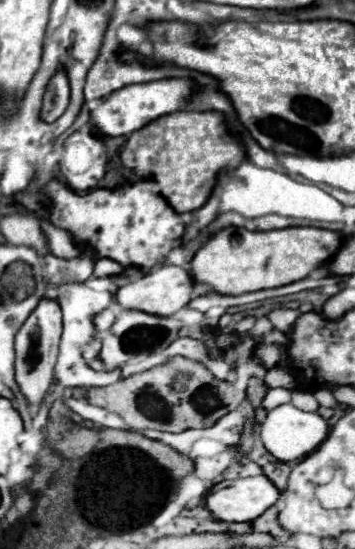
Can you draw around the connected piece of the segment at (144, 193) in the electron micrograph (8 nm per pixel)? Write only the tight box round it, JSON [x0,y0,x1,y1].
[44,179,184,269]

